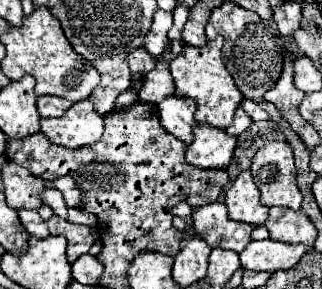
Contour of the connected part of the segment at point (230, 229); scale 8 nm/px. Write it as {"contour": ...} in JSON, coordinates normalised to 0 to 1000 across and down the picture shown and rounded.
{"contour":[[[686,696],[643,702],[599,730],[599,779],[618,820],[630,820],[649,855],[717,862],[748,875],[761,848],[780,834],[786,779],[717,765],[705,751],[705,716]]]}

